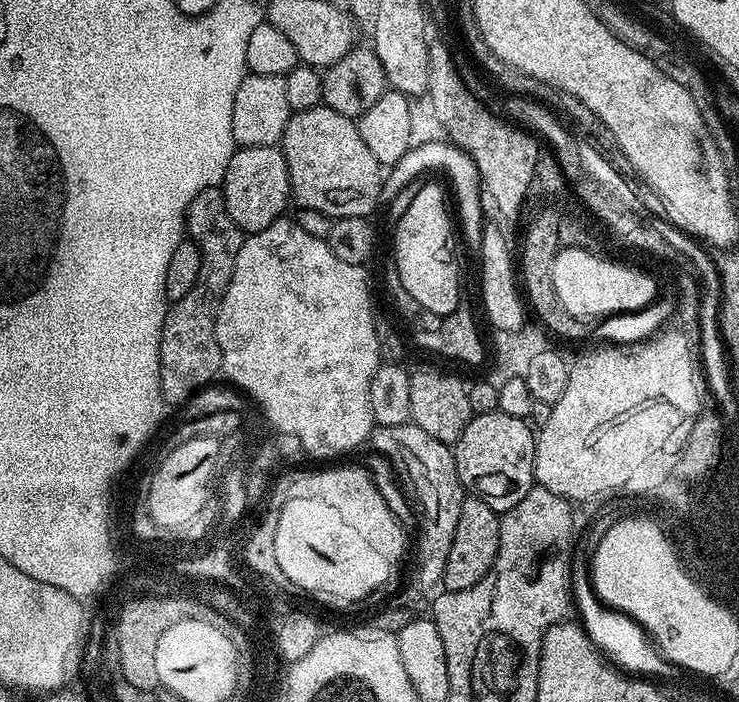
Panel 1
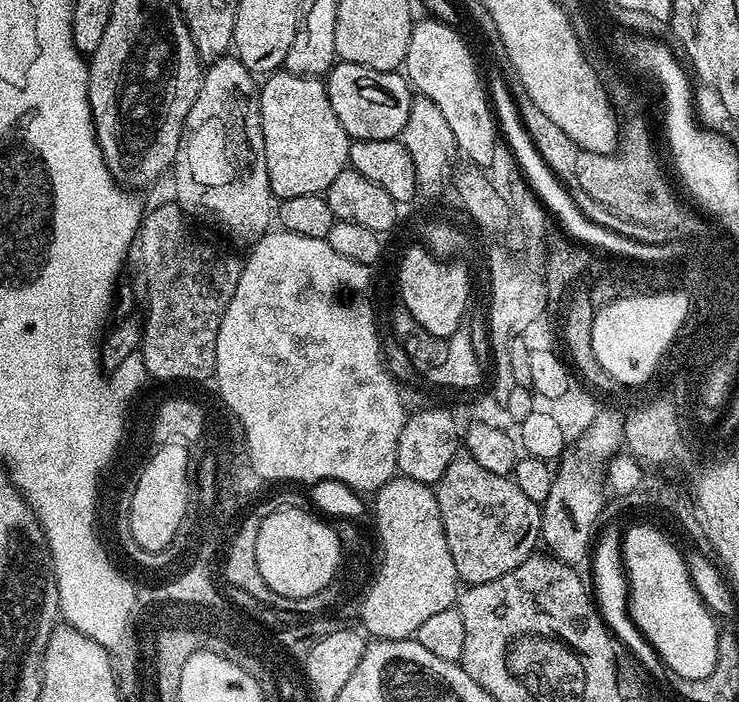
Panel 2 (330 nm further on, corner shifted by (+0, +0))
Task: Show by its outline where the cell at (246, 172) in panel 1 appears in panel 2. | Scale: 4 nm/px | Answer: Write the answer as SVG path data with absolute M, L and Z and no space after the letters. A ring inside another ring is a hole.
M277 70L267 77L268 80L259 85L260 93L260 117L262 118L262 138L266 142L266 174L270 178L270 190L273 197L285 200L286 198L298 198L298 194L324 194L327 193L330 182L334 182L334 178L338 178L338 174L342 174L342 170L349 167L348 163L348 145L350 137L346 134L346 130L342 130L342 122L338 122L338 118L334 118L334 110L330 110L330 98L328 90L323 79L315 76L295 76L283 70Z

